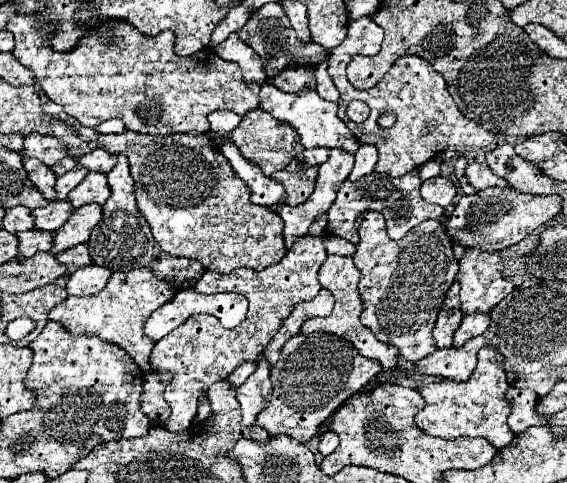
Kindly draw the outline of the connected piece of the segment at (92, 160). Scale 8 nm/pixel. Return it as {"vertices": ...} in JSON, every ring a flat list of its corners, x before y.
{"vertices":[[93,150,91,154,85,154,85,156,77,158,77,162,83,164,85,168,89,168,89,170,109,174,109,170,113,170,115,164,117,164,117,156,113,156,105,150]]}

